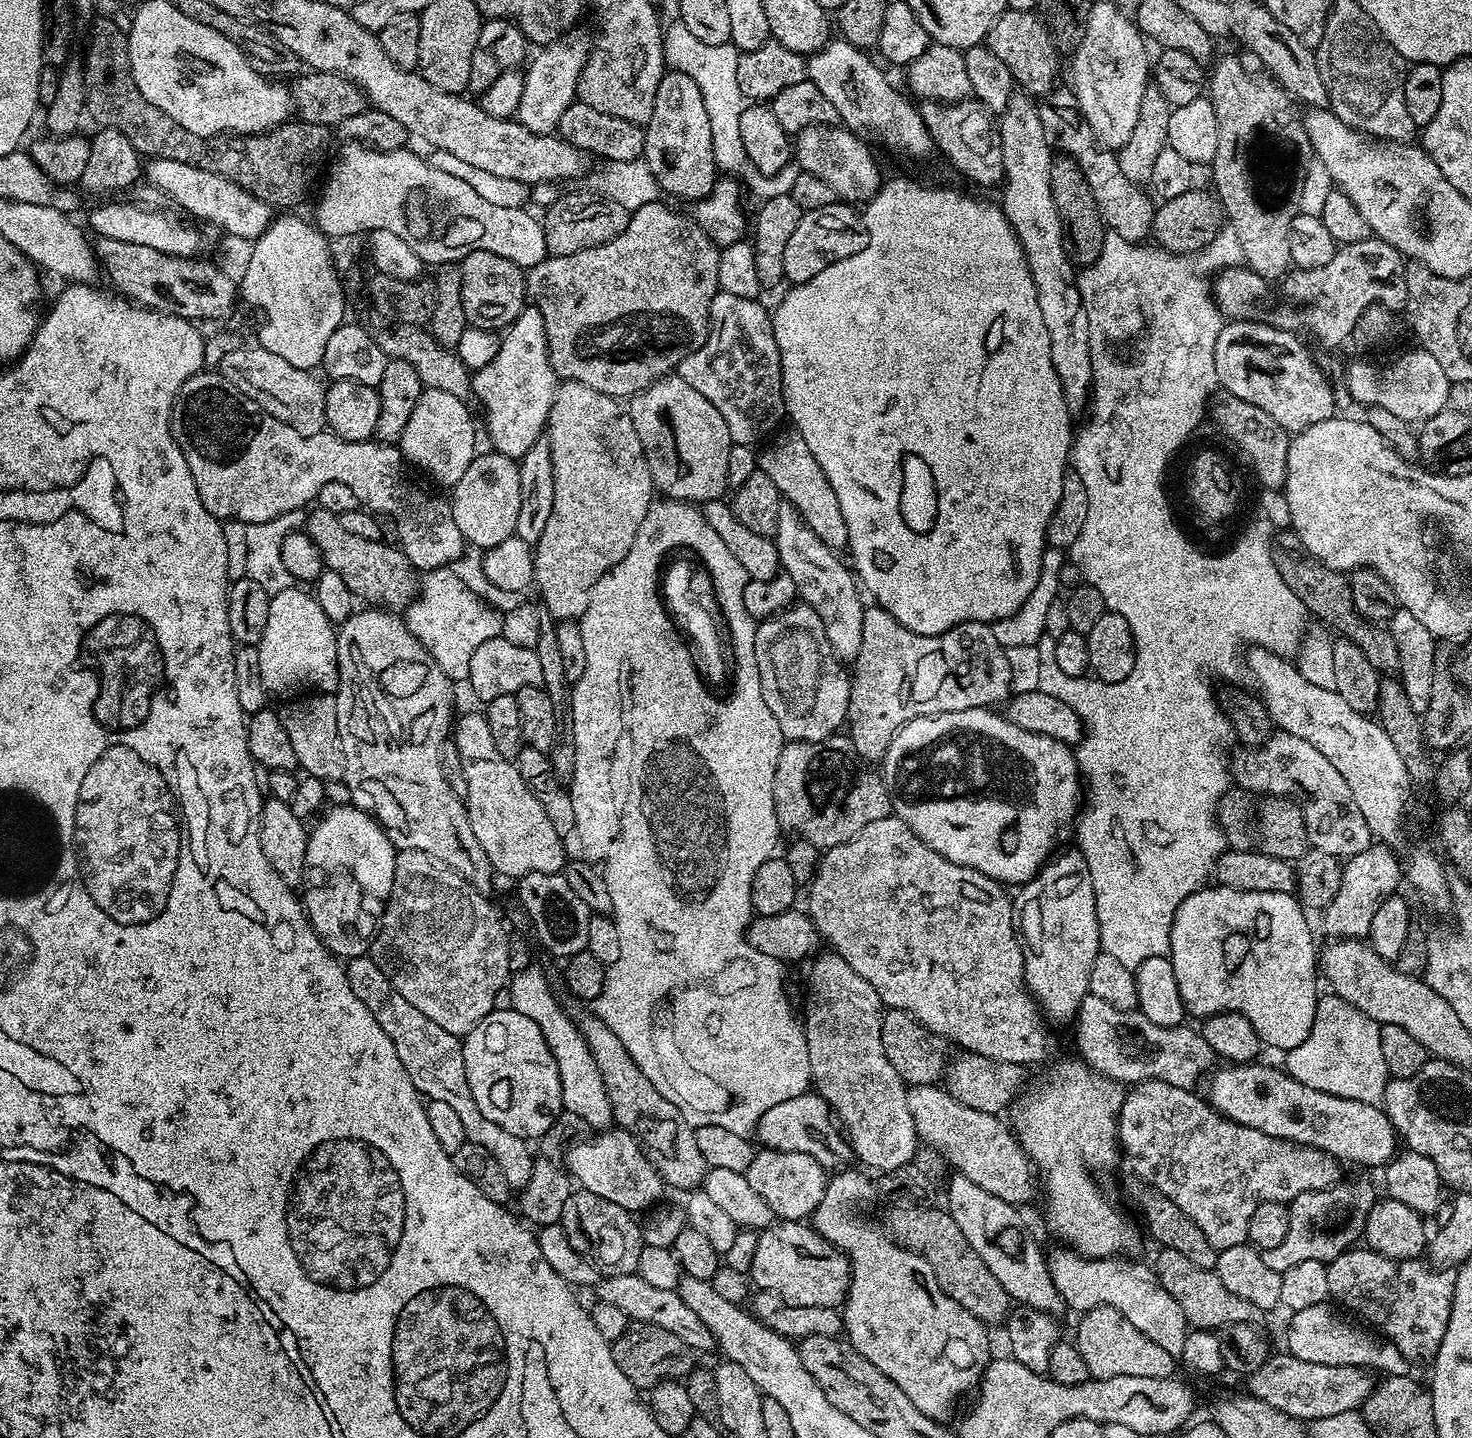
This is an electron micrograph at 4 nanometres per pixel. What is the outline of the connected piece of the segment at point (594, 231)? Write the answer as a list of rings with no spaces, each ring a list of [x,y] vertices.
[[[572,192],[569,196],[561,195],[546,208],[542,216],[544,237],[549,256],[565,256],[578,250],[593,248],[599,244],[610,242],[621,236],[628,225],[630,212],[618,204],[605,198],[596,198],[588,204],[588,196],[584,192]]]

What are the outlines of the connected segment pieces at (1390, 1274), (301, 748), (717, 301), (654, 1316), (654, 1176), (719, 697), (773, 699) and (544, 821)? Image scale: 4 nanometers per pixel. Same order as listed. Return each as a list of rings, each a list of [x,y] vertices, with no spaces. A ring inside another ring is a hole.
[[[1353,1246],[1338,1258],[1327,1261],[1327,1266],[1328,1295],[1333,1301],[1337,1300],[1335,1303],[1341,1309],[1349,1308],[1350,1311],[1365,1316],[1369,1320],[1367,1323],[1373,1329],[1379,1330],[1385,1340],[1398,1346],[1398,1350],[1402,1350],[1402,1354],[1410,1362],[1416,1362],[1416,1360],[1428,1362],[1435,1357],[1438,1346],[1442,1342],[1442,1334],[1446,1334],[1446,1322],[1450,1322],[1455,1279],[1444,1280],[1445,1273],[1435,1270],[1427,1263],[1391,1260],[1378,1255],[1367,1246]]]
[[[304,694],[299,698],[289,699],[278,715],[282,726],[286,726],[286,735],[290,738],[290,746],[294,746],[297,765],[310,776],[316,776],[325,782],[343,781],[344,755],[338,734],[338,710],[336,698],[332,694]]]
[[[717,292],[710,306],[708,337],[692,355],[682,358],[678,369],[678,375],[690,382],[702,398],[714,402],[714,410],[722,414],[733,444],[759,445],[781,427],[780,419],[783,421],[786,416],[772,318],[769,309],[764,309],[760,303],[759,299]]]
[[[608,1274],[595,1285],[595,1292],[595,1299],[599,1303],[622,1310],[622,1314],[626,1314],[629,1321],[662,1326],[662,1330],[670,1330],[670,1334],[682,1338],[682,1342],[686,1342],[686,1346],[690,1346],[693,1350],[713,1347],[712,1332],[704,1325],[702,1318],[698,1318],[698,1314],[694,1314],[694,1310],[686,1306],[686,1302],[682,1302],[677,1290],[661,1290],[661,1288],[650,1286],[650,1282],[646,1282],[638,1274],[622,1274],[621,1276]]]
[[[619,1126],[601,1131],[583,1143],[573,1143],[566,1153],[566,1172],[583,1191],[606,1198],[606,1202],[614,1202],[614,1206],[622,1206],[627,1212],[633,1214],[640,1214],[652,1208],[663,1197],[660,1195],[666,1192],[663,1178],[658,1174],[656,1167],[646,1158],[646,1154],[640,1149],[639,1142]]]
[[[692,552],[672,556],[672,560],[664,564],[664,572],[668,572],[668,576],[660,576],[660,584],[664,584],[664,588],[656,592],[660,612],[664,612],[664,616],[684,632],[684,636],[680,636],[680,644],[684,644],[684,652],[688,652],[692,672],[696,672],[700,688],[708,692],[708,700],[728,704],[728,700],[736,696],[736,644],[732,644],[732,632],[728,632],[724,616],[704,616],[704,620],[700,620],[704,628],[688,628],[688,612],[720,612],[720,604],[712,604],[712,600],[708,600],[708,592],[712,592],[712,572],[708,572],[704,556],[692,556]],[[720,624],[724,624],[724,628],[720,628]]]
[[[793,603],[756,625],[754,656],[758,662],[762,698],[778,718],[785,741],[821,744],[845,727],[850,698],[850,676],[826,638],[822,620],[808,604]]]
[[[483,711],[468,712],[464,717],[457,719],[454,724],[454,743],[458,750],[458,758],[462,758],[462,774],[466,774],[466,790],[468,791],[466,797],[466,807],[468,810],[468,817],[470,818],[470,826],[474,826],[474,835],[478,837],[478,842],[482,842],[482,850],[486,850],[486,854],[490,858],[493,869],[497,873],[500,872],[504,876],[513,876],[519,878],[526,874],[557,874],[563,869],[566,863],[566,855],[564,856],[564,844],[561,833],[554,830],[554,826],[548,821],[548,817],[544,814],[544,807],[542,802],[538,802],[538,798],[534,798],[534,794],[530,794],[530,790],[526,786],[526,782],[522,782],[522,774],[516,769],[513,761],[502,758],[502,754],[498,754],[498,750],[494,746],[494,738],[490,735],[490,722],[486,722]]]

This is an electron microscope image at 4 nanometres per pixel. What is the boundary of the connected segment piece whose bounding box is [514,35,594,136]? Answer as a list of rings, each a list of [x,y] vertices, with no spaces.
[[[571,36],[543,45],[537,51],[540,53],[531,57],[532,65],[530,60],[528,70],[526,68],[523,73],[525,88],[514,116],[522,126],[526,126],[526,130],[539,136],[553,135],[560,127],[562,114],[566,114],[566,110],[578,100],[576,87],[580,81],[580,72],[588,63],[594,44],[584,36]]]

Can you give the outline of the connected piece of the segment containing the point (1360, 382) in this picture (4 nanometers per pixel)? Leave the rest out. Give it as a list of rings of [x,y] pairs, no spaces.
[[[1423,350],[1404,352],[1389,364],[1371,364],[1356,360],[1348,368],[1348,392],[1368,408],[1390,410],[1397,418],[1409,422],[1423,422],[1448,408],[1450,382],[1446,370],[1438,366],[1438,358]]]

